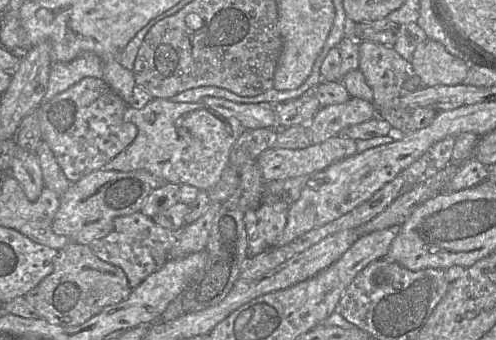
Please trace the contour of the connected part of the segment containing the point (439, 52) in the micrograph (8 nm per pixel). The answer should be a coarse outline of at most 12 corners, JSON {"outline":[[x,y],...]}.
{"outline":[[438,41],[420,43],[410,75],[426,86],[463,83],[470,63]]}

